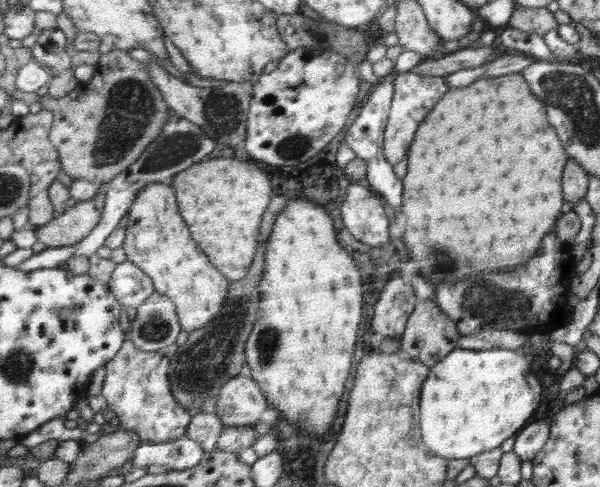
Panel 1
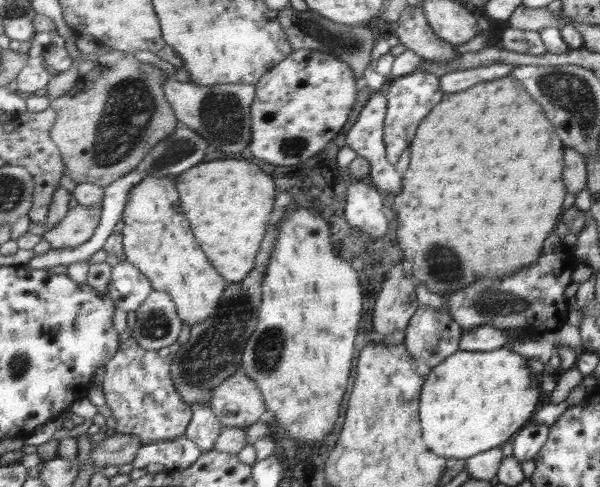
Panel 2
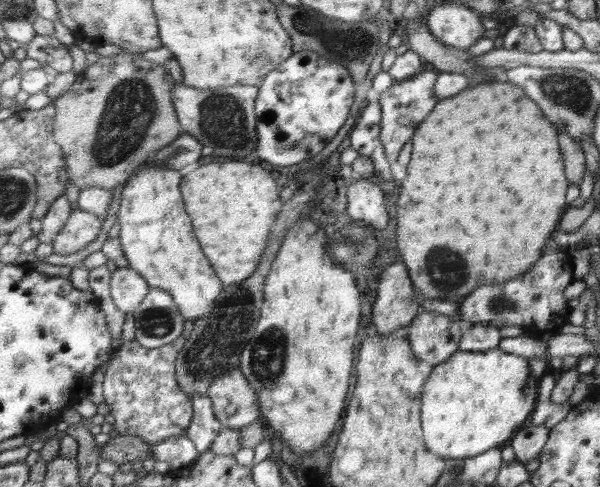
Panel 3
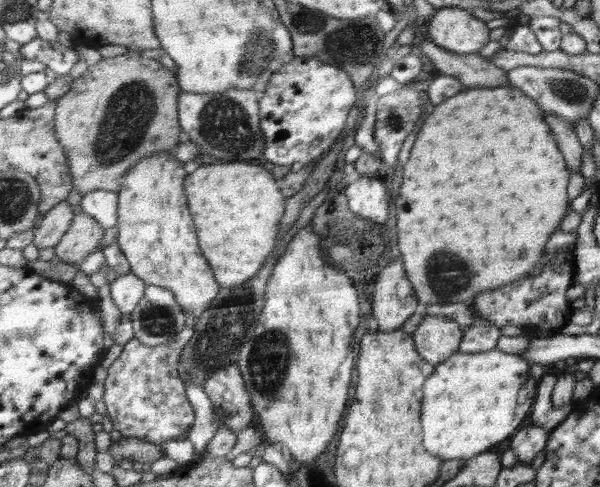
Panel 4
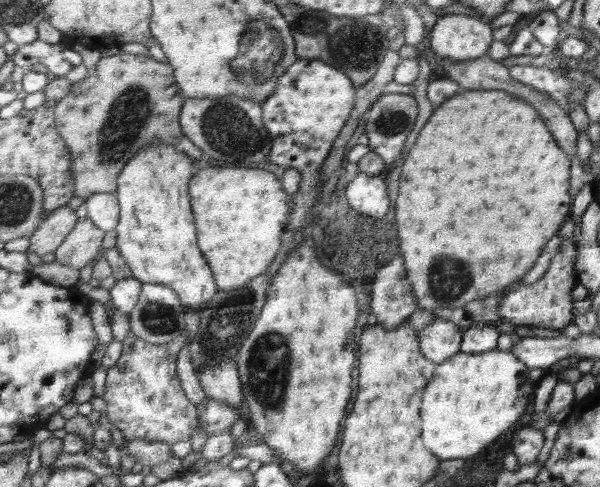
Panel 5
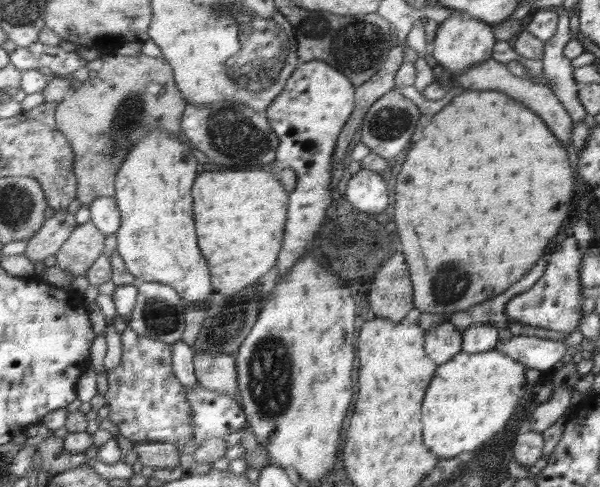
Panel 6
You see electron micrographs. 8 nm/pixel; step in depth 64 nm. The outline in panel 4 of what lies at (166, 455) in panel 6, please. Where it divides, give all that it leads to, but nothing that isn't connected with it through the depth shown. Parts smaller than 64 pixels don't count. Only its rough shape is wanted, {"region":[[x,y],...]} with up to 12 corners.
{"region":[[122,437],[108,450],[115,462],[137,466],[164,456],[162,444]]}

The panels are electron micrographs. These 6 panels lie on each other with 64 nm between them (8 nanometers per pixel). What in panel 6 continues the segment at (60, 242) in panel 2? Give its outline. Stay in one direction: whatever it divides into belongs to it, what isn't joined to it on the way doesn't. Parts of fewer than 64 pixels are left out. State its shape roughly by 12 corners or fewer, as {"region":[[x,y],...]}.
{"region":[[79,225],[57,255],[74,278],[102,255],[104,234]]}

